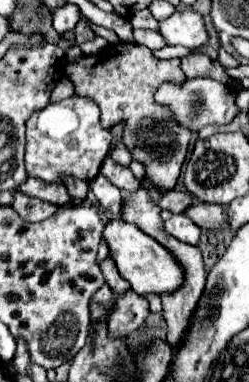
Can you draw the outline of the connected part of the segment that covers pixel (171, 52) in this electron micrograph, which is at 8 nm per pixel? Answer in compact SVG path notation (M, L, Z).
M167 46L167 48L163 48L163 50L157 50L155 56L157 56L157 58L181 58L191 53L192 50L183 46Z

